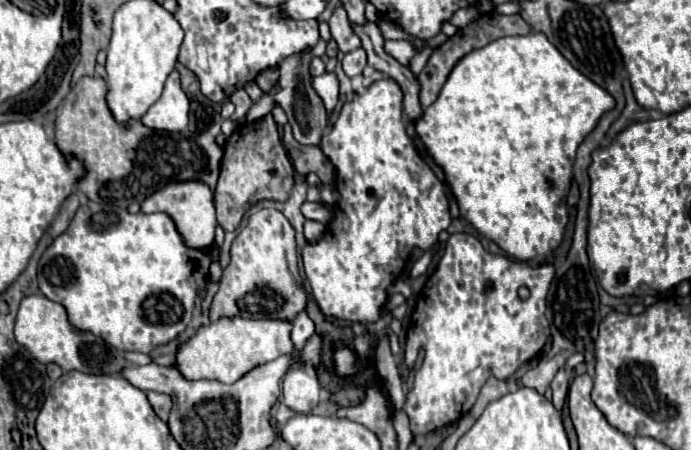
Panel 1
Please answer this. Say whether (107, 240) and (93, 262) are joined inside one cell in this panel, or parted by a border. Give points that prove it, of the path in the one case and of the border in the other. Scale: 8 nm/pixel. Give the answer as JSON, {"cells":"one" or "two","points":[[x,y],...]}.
{"cells":"one","points":[[107,251]]}

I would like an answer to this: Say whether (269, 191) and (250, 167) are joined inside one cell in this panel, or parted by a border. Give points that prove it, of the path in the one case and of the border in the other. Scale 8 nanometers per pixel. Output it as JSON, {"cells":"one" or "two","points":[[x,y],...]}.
{"cells":"one","points":[[257,183]]}

